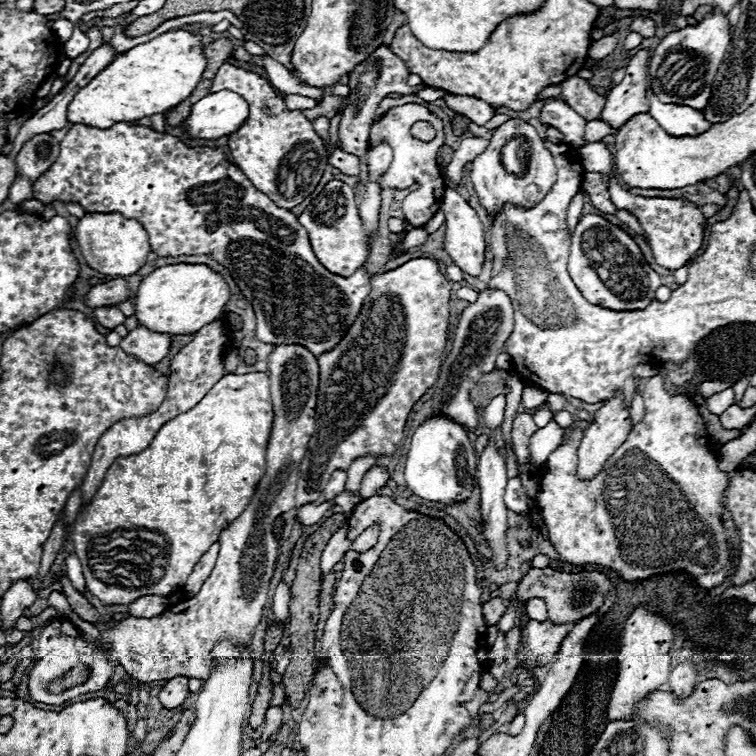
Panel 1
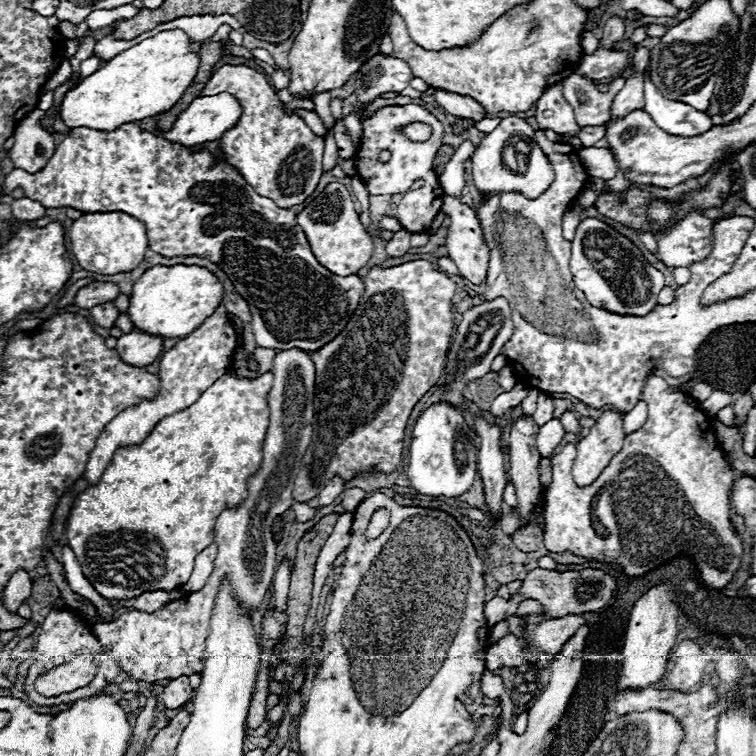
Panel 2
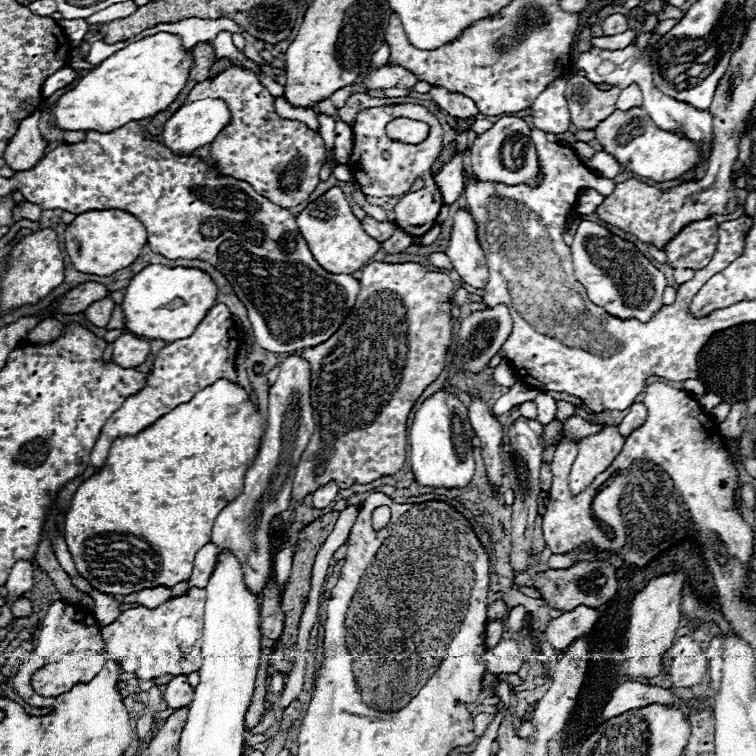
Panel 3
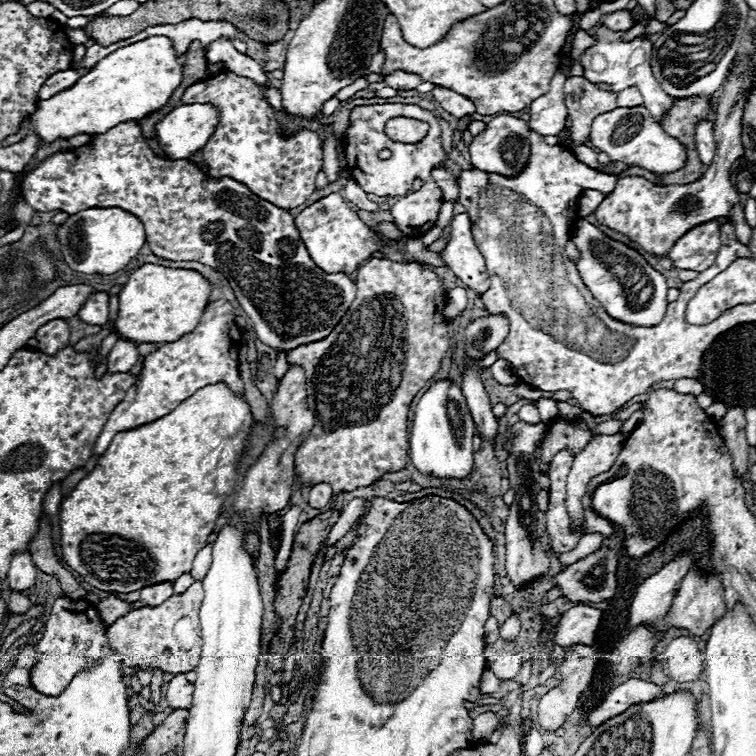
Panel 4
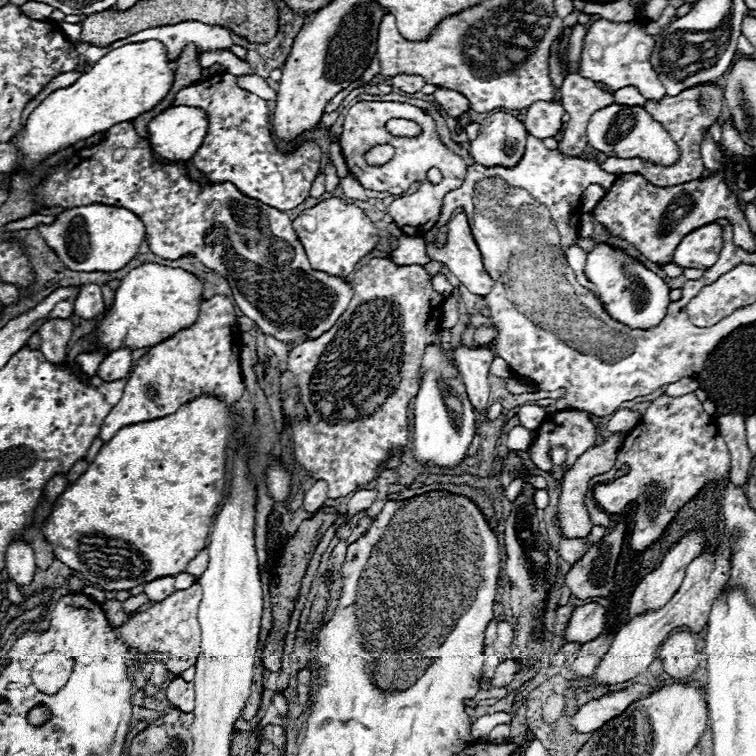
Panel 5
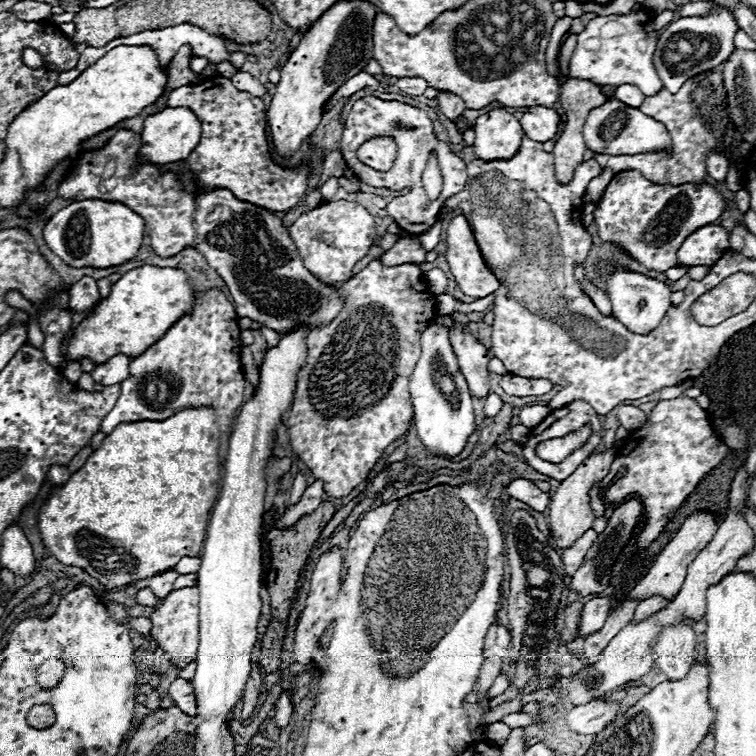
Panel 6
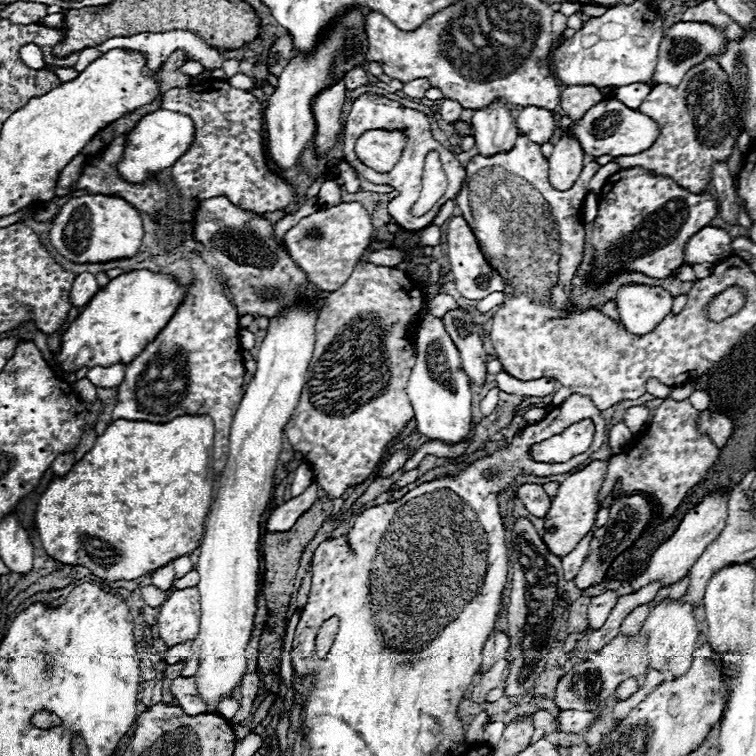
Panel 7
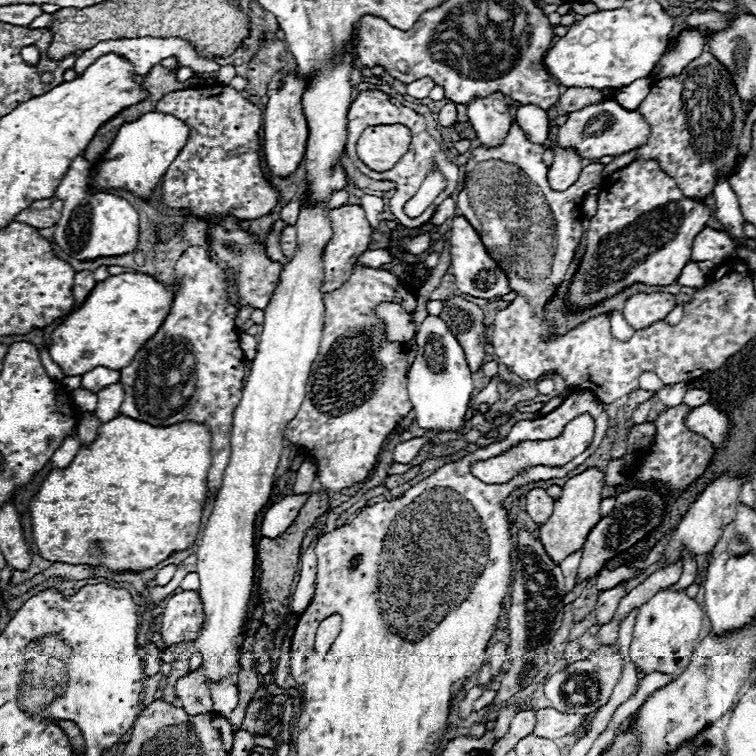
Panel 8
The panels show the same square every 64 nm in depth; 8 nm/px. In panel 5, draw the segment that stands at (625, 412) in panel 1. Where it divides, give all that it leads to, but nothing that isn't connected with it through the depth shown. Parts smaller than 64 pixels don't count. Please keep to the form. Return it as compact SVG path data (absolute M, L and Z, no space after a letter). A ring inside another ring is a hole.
M616 432L608 438L604 438L600 444L588 448L576 462L574 466L570 468L570 472L566 472L566 478L562 482L562 494L560 494L560 504L558 504L558 516L560 516L560 528L562 528L562 534L568 536L568 538L584 538L590 528L592 528L592 522L590 522L590 516L588 516L588 510L584 506L584 498L586 498L586 492L588 492L588 482L598 476L598 474L604 474L608 472L612 466L614 466L614 460L622 448L622 442L624 442L626 434L624 432Z

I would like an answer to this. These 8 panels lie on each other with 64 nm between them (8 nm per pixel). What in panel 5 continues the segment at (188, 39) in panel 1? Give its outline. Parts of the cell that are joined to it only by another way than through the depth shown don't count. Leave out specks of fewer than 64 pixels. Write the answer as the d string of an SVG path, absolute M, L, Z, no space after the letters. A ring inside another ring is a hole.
M160 40L126 44L108 52L72 86L52 92L32 110L24 134L10 140L24 148L22 168L32 168L60 148L72 146L82 138L106 132L114 124L134 120L140 114L152 110L170 92L174 76L176 66L172 60L168 60L166 48Z

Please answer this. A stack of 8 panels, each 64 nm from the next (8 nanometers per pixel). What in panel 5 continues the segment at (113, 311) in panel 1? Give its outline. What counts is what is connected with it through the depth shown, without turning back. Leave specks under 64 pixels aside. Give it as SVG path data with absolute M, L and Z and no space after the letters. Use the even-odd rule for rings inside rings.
M82 284L80 294L74 304L74 314L86 320L100 320L106 314L106 304L102 300L102 290L96 284Z

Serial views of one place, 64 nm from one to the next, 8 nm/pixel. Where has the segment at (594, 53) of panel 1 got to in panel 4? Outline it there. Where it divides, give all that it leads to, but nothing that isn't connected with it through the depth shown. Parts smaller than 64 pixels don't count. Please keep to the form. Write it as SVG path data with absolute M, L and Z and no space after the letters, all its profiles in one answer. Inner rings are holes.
M618 10L618 12L612 12L606 18L602 18L602 24L612 32L624 32L634 26L634 20L628 10Z

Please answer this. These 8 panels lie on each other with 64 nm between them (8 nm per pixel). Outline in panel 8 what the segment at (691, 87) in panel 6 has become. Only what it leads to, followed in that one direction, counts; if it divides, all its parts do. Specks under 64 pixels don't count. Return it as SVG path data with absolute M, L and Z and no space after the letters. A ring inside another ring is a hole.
M704 48L702 56L688 64L678 78L656 80L638 112L652 124L652 136L648 144L638 150L636 160L656 160L660 168L676 180L684 196L706 200L720 172L730 172L730 168L736 166L740 158L738 140L748 110L744 110L736 94L732 76L710 54L710 48Z

